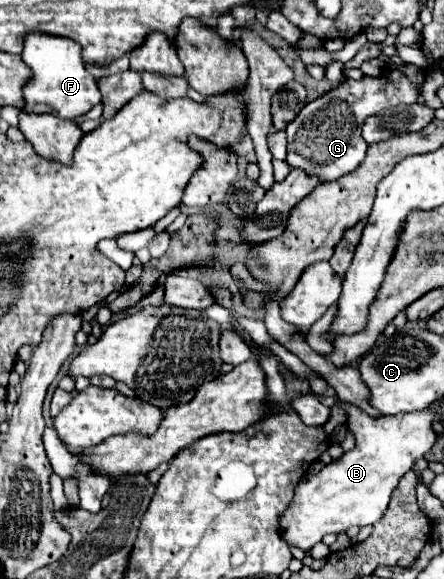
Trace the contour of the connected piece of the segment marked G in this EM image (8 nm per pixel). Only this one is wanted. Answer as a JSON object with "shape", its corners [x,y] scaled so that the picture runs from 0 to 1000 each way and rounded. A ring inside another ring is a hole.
{"shape":[[[905,112],[883,126],[865,123],[856,133],[820,133],[811,140],[784,136],[721,171],[694,178],[644,219],[649,230],[649,282],[658,288],[680,288],[685,295],[707,295],[725,302],[725,313],[752,313],[788,295],[797,295],[829,257],[815,240],[815,216],[833,199],[847,199],[874,185],[901,178],[923,181],[946,168],[950,140],[959,123],[937,112]]]}

